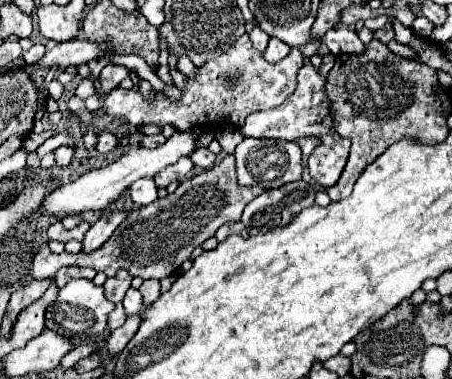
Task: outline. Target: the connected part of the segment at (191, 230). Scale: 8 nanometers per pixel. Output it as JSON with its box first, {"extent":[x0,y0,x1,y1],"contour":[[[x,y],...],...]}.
{"extent":[31,154,263,280],"contour":[[[229,154],[209,172],[181,182],[173,194],[167,194],[161,200],[157,198],[139,210],[133,210],[131,216],[113,232],[113,236],[95,252],[53,254],[49,246],[43,244],[33,258],[31,276],[53,278],[63,266],[87,266],[95,272],[103,272],[107,278],[115,276],[119,270],[127,270],[131,276],[141,276],[143,280],[167,278],[175,274],[185,260],[191,258],[191,252],[197,246],[215,236],[219,226],[241,220],[243,208],[261,192],[263,188],[259,186],[245,188],[237,184],[235,158]]]}

